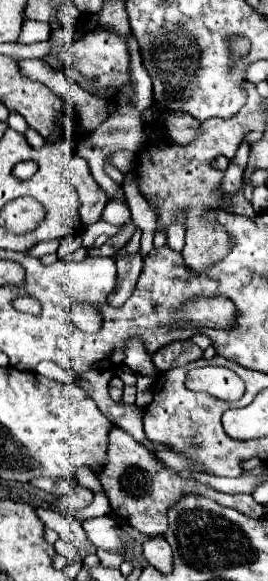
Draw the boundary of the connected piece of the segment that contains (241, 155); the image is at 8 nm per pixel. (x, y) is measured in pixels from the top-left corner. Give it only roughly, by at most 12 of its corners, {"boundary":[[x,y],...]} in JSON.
{"boundary":[[242,140],[231,163],[246,168],[249,157],[249,144]]}

